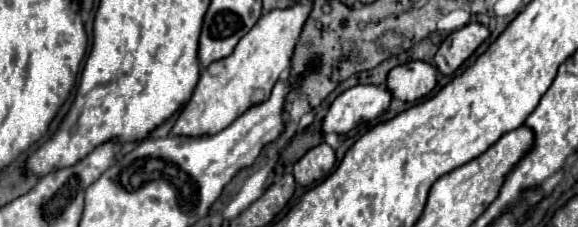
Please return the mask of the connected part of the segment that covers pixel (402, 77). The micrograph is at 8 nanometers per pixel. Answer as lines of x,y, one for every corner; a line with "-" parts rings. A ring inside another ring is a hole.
416,60
396,66
388,74
386,86
392,90
394,98
414,102
428,96
434,90
434,86
438,84
438,74
440,72
432,62

